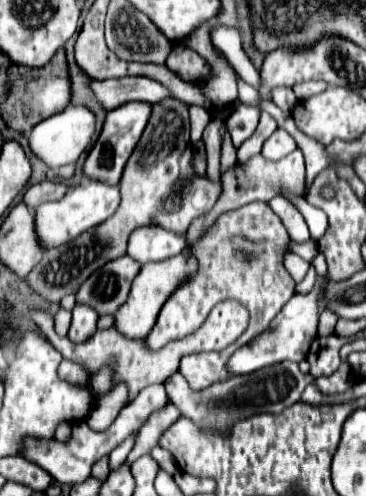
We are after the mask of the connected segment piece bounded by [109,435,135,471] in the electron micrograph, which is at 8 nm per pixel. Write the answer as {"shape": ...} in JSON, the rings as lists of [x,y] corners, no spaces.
{"shape":[[[135,435],[127,437],[127,439],[117,447],[117,449],[113,449],[113,451],[109,453],[109,469],[111,469],[111,471],[117,469],[117,467],[125,461],[127,453],[133,449],[133,441],[135,441]]]}

